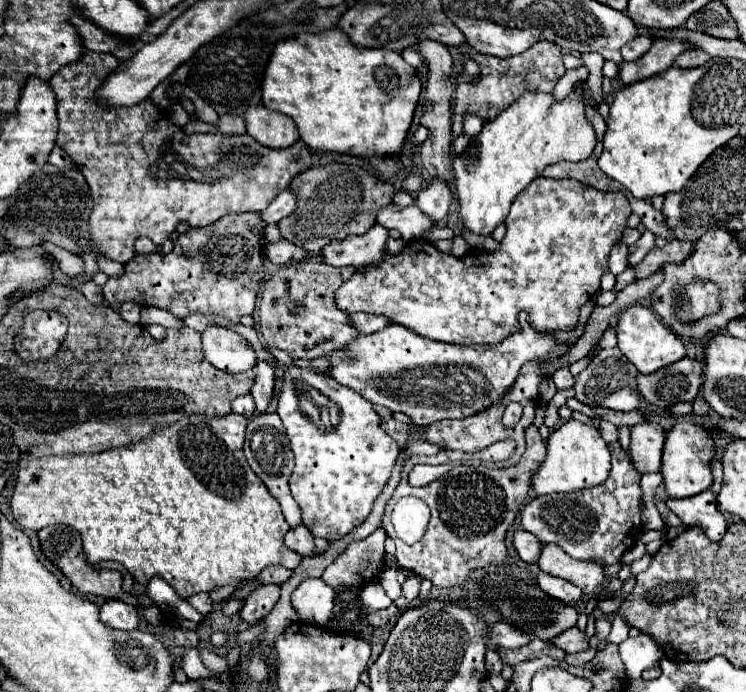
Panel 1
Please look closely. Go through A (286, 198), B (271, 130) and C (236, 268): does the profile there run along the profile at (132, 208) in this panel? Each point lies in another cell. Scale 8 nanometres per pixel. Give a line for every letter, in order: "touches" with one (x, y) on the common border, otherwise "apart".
A: touches (274, 197)
B: touches (270, 147)
C: touches (226, 215)

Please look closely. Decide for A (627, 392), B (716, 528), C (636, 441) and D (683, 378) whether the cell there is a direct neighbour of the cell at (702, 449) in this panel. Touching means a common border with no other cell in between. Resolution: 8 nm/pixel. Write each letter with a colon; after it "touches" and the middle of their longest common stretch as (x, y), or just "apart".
A: apart
B: touches (689, 496)
C: touches (661, 451)
D: apart

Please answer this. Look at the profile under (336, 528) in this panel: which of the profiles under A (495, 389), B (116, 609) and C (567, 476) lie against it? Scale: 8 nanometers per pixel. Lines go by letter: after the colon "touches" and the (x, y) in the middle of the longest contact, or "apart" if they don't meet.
A: touches (350, 387)
B: apart
C: apart

